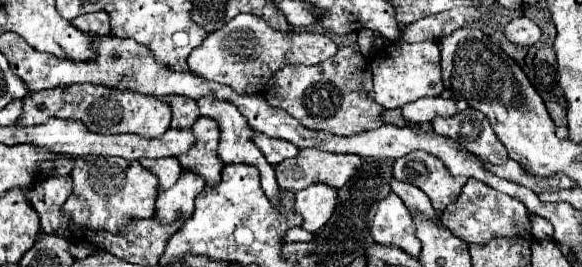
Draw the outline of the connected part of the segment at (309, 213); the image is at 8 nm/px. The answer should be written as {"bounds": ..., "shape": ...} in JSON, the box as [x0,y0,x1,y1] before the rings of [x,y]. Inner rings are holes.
{"bounds":[295,184,337,230],"shape":[[[311,184],[295,194],[295,210],[303,216],[303,228],[319,230],[337,206],[337,190],[327,184]]]}

